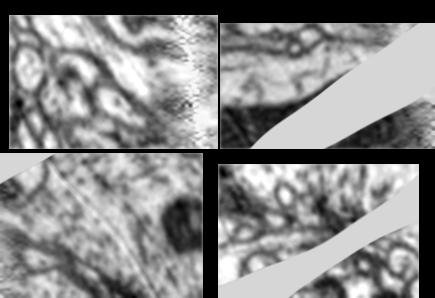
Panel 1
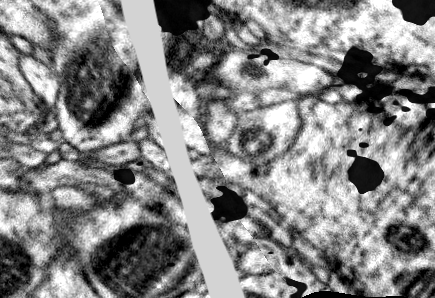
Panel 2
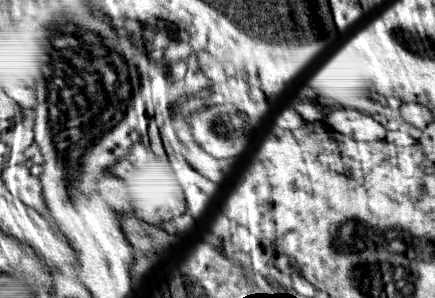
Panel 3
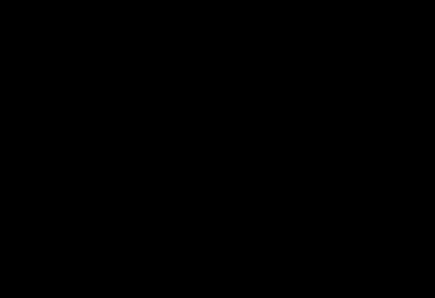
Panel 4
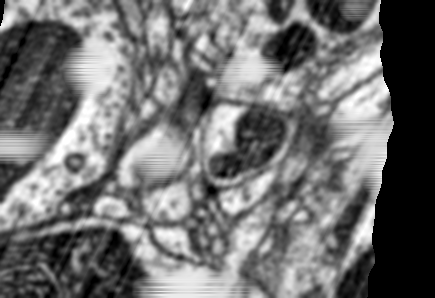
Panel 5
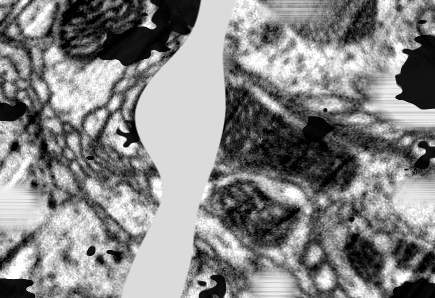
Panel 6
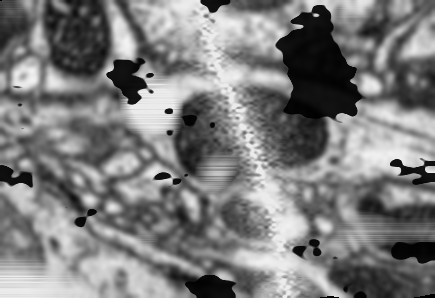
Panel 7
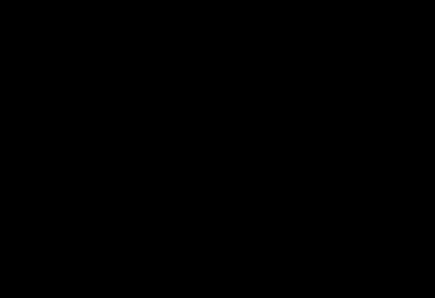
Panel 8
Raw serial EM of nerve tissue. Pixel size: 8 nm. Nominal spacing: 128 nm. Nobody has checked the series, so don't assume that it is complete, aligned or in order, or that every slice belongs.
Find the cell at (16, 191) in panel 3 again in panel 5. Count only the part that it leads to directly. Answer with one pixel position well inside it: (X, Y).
(244, 234)

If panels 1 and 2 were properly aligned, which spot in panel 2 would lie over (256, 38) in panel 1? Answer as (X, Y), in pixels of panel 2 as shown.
(28, 161)

